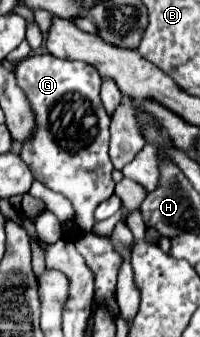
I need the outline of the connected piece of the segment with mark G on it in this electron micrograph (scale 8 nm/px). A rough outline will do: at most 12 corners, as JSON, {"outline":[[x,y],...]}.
{"outline":[[32,54],[32,176],[90,232],[114,194],[110,116],[86,62]]}

